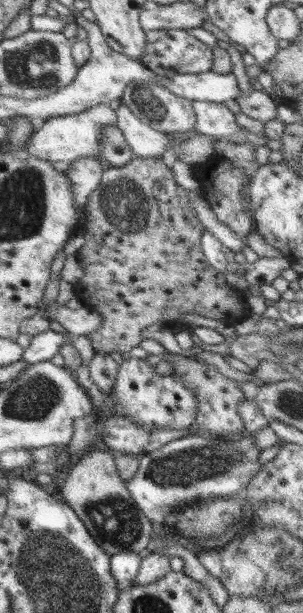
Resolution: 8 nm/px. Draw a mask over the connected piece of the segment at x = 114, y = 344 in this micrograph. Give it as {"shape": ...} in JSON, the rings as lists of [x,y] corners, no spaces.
{"shape":[[[134,156],[129,160],[129,163],[121,167],[104,166],[101,174],[101,183],[91,192],[87,203],[84,207],[84,223],[85,223],[85,239],[84,247],[77,251],[77,257],[81,267],[84,269],[82,280],[75,286],[77,295],[81,298],[84,308],[90,313],[97,313],[102,319],[102,327],[99,331],[91,333],[86,337],[89,338],[93,345],[95,353],[106,354],[111,352],[119,352],[121,355],[127,354],[133,348],[140,345],[141,340],[145,338],[141,335],[141,331],[149,326],[157,323],[162,326],[162,322],[171,322],[171,326],[182,326],[182,320],[179,314],[199,314],[203,317],[217,319],[223,323],[235,326],[241,321],[249,318],[251,312],[248,309],[248,304],[244,302],[241,292],[226,282],[225,274],[219,273],[213,269],[213,266],[207,261],[201,245],[201,236],[204,231],[199,223],[199,219],[195,217],[189,197],[188,191],[175,182],[173,170],[167,161],[163,159],[141,159],[139,156]]]}

